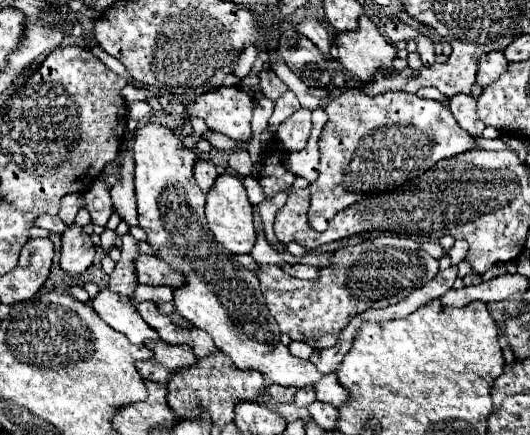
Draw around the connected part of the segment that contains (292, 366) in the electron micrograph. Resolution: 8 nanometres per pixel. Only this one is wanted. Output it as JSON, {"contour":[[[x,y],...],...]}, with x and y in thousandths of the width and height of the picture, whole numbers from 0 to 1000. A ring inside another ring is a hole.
{"contour":[[[302,285],[260,294],[249,345],[257,368],[253,428],[260,510],[279,543],[275,556],[298,598],[313,602],[351,639],[347,657],[325,657],[332,722],[358,736],[366,754],[392,763],[404,791],[430,814],[449,846],[487,851],[509,878],[528,887],[555,887],[562,897],[589,887],[596,920],[619,924],[634,938],[653,929],[660,906],[638,878],[630,855],[600,855],[585,828],[551,818],[543,795],[528,786],[525,745],[509,726],[483,630],[464,621],[423,566],[396,552],[404,543],[389,520],[389,451],[366,414],[370,354],[347,340],[347,331]]]}

